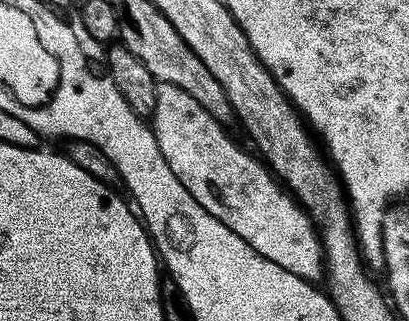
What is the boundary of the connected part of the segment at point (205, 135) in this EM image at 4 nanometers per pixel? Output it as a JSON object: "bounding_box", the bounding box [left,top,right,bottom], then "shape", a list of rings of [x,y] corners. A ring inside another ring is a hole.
{"bounding_box":[150,83,323,281],"shape":[[[158,83],[156,105],[150,119],[154,136],[172,173],[176,174],[201,207],[216,217],[216,221],[224,221],[224,225],[228,225],[236,237],[244,237],[244,241],[248,241],[248,245],[252,245],[260,257],[276,261],[280,269],[288,269],[288,273],[296,273],[296,277],[301,279],[318,281],[323,278],[322,240],[318,238],[314,221],[306,208],[275,179],[273,172],[257,154],[249,155],[232,136],[226,135],[227,128],[218,123],[216,117],[212,117],[212,113],[208,113],[208,109],[196,101],[196,97],[189,96],[176,85]]]}

